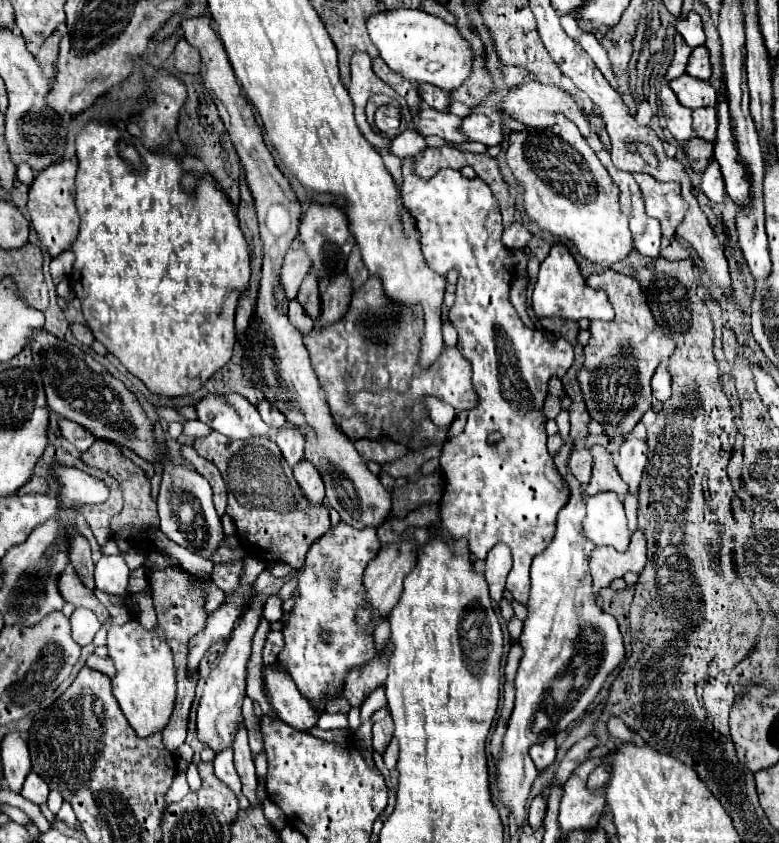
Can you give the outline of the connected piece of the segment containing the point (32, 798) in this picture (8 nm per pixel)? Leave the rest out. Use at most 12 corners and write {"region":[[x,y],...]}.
{"region":[[29,772],[21,796],[33,804],[45,804],[47,784]]}

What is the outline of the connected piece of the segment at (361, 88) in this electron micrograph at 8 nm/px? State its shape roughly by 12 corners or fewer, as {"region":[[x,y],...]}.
{"region":[[365,52],[351,58],[349,96],[363,136],[369,134],[365,104],[373,94],[389,94],[408,123],[412,113],[403,96],[371,68]]}

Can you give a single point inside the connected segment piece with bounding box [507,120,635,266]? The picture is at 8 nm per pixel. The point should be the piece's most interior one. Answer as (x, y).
(567, 191)

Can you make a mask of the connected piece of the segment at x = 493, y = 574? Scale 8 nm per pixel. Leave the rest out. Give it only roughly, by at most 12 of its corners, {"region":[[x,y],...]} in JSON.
{"region":[[499,542],[487,554],[483,576],[493,602],[503,600],[511,550]]}

